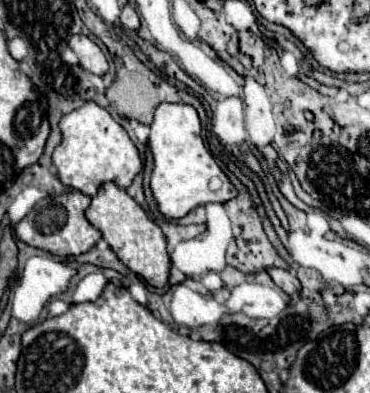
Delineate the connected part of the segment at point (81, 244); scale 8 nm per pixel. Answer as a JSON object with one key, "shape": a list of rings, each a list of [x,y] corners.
{"shape":[[[79,190],[59,194],[59,196],[47,196],[41,202],[35,204],[35,208],[15,226],[15,234],[21,242],[47,250],[57,256],[79,256],[87,250],[91,250],[97,240],[101,238],[101,232],[91,226],[85,218],[85,210],[89,208],[91,198]]]}

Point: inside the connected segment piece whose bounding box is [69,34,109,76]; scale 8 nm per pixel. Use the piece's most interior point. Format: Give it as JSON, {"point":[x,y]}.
{"point":[91,57]}

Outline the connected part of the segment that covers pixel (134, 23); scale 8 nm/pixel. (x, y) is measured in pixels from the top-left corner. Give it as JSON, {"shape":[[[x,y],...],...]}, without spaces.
{"shape":[[[125,4],[123,10],[121,10],[121,16],[119,16],[121,24],[129,30],[139,30],[139,16],[135,12],[135,8],[131,4]]]}

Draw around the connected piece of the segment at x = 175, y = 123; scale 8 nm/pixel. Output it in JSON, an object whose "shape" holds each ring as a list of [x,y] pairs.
{"shape":[[[163,104],[155,110],[149,146],[153,152],[151,190],[165,218],[183,218],[195,206],[209,202],[227,202],[237,196],[237,188],[223,174],[201,138],[197,110],[187,104]]]}

